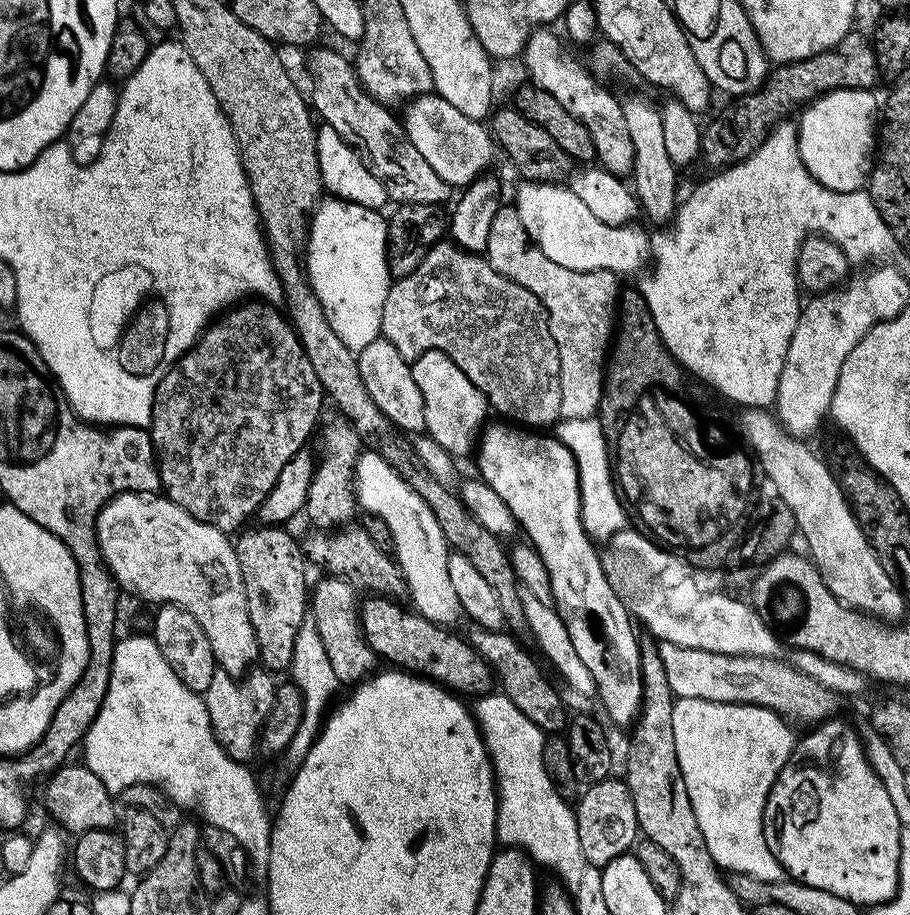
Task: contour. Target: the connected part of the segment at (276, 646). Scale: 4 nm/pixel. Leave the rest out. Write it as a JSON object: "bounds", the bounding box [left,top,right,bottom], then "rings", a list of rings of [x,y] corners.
{"bounds":[234,527,310,674],"rings":[[[255,527],[241,531],[234,543],[238,566],[242,566],[242,582],[246,586],[250,624],[254,626],[260,651],[259,663],[267,671],[279,674],[283,668],[285,671],[292,667],[294,642],[298,638],[298,630],[306,623],[306,613],[309,611],[310,579],[304,573],[306,557],[301,545],[287,532],[287,527]]]}

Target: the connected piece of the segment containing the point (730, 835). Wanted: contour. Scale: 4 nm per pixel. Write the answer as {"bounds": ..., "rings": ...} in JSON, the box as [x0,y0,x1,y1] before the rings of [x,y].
{"bounds":[673,699,798,880],"rings":[[[677,699],[673,706],[673,728],[674,743],[677,750],[678,766],[681,767],[681,778],[685,780],[686,791],[690,796],[690,803],[694,808],[694,815],[698,820],[698,827],[702,832],[706,842],[706,848],[710,852],[710,858],[720,870],[726,870],[729,873],[741,872],[747,876],[753,876],[755,880],[777,880],[785,879],[786,873],[780,864],[774,858],[774,854],[770,854],[770,846],[766,846],[766,838],[764,837],[764,807],[766,806],[766,798],[770,794],[770,790],[774,786],[774,782],[778,778],[778,774],[782,770],[782,766],[786,766],[786,762],[792,756],[792,751],[796,748],[798,739],[797,733],[792,733],[793,725],[789,723],[785,717],[779,716],[776,712],[772,712],[769,708],[763,708],[757,704],[719,704],[718,702],[706,702],[705,700],[681,700]]]}

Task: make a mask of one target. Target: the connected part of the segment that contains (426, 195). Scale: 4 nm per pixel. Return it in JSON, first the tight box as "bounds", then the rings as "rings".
{"bounds":[309,47,452,205],"rings":[[[315,47],[309,60],[310,72],[312,74],[312,96],[310,92],[310,102],[313,111],[319,116],[319,119],[326,123],[345,140],[354,150],[358,151],[360,159],[363,162],[367,172],[382,182],[388,199],[394,204],[420,204],[420,205],[443,205],[450,194],[452,194],[451,185],[442,182],[435,170],[427,165],[426,158],[415,149],[414,144],[410,142],[404,132],[403,123],[391,113],[393,112],[387,105],[374,99],[360,85],[357,78],[355,65],[348,61],[338,52],[330,48]]]}

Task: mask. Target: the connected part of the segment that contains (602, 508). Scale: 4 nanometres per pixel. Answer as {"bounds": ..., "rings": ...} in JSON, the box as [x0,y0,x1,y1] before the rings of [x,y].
{"bounds":[554,417,628,542],"rings":[[[597,417],[561,419],[554,428],[554,436],[566,446],[576,463],[580,488],[580,520],[593,541],[606,542],[628,524],[627,512],[616,491],[608,458],[608,447]]]}

